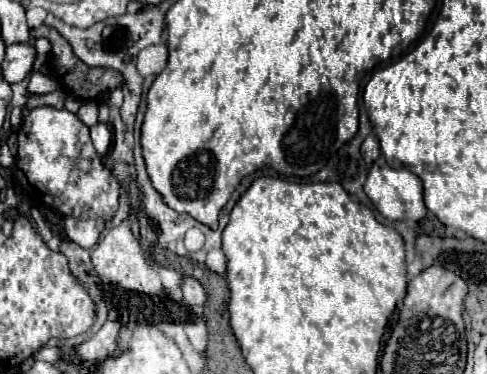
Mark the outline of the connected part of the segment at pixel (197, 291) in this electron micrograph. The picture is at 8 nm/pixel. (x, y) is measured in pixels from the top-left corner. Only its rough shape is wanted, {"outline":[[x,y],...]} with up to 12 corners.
{"outline":[[184,276],[184,304],[204,306],[206,290],[196,278]]}

